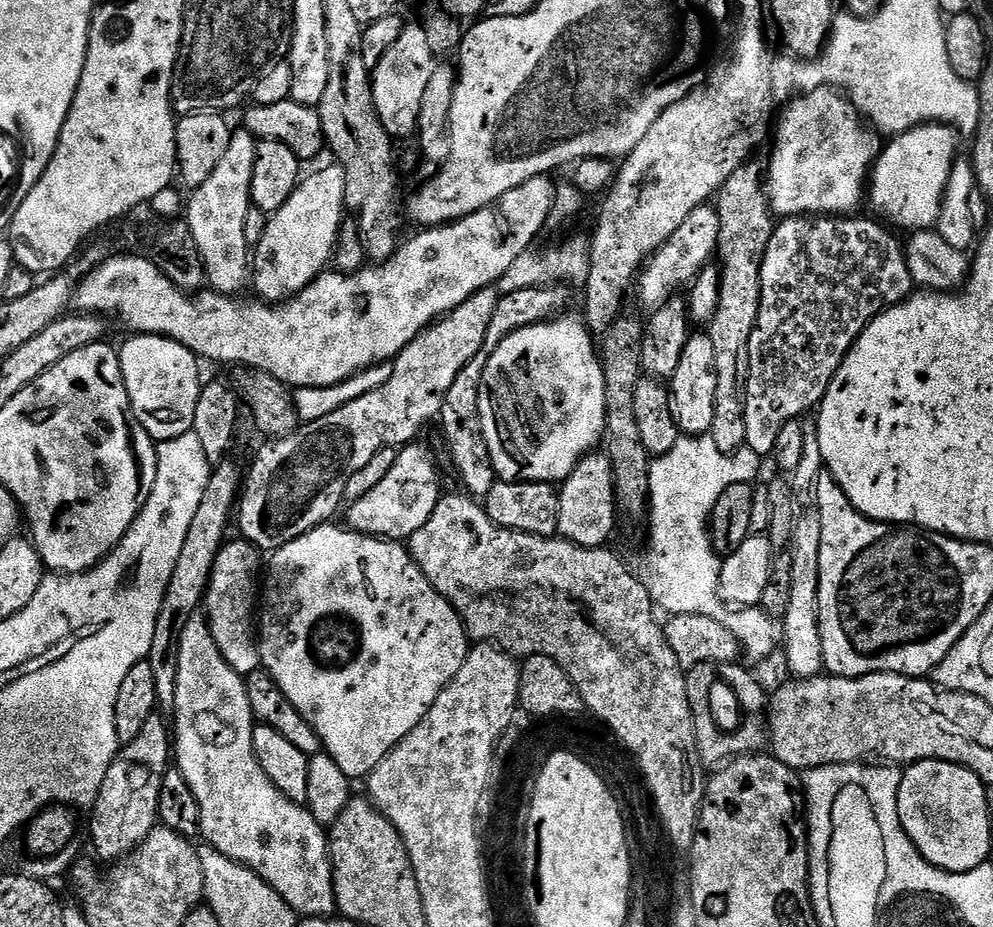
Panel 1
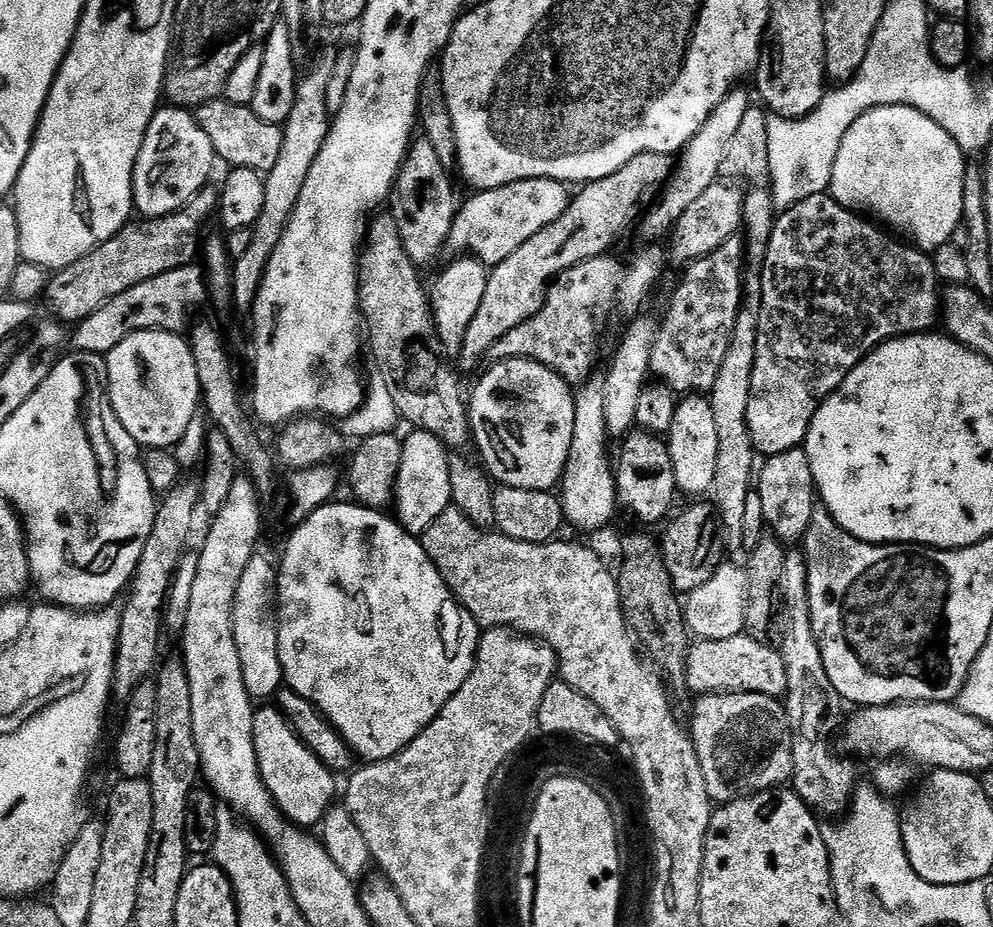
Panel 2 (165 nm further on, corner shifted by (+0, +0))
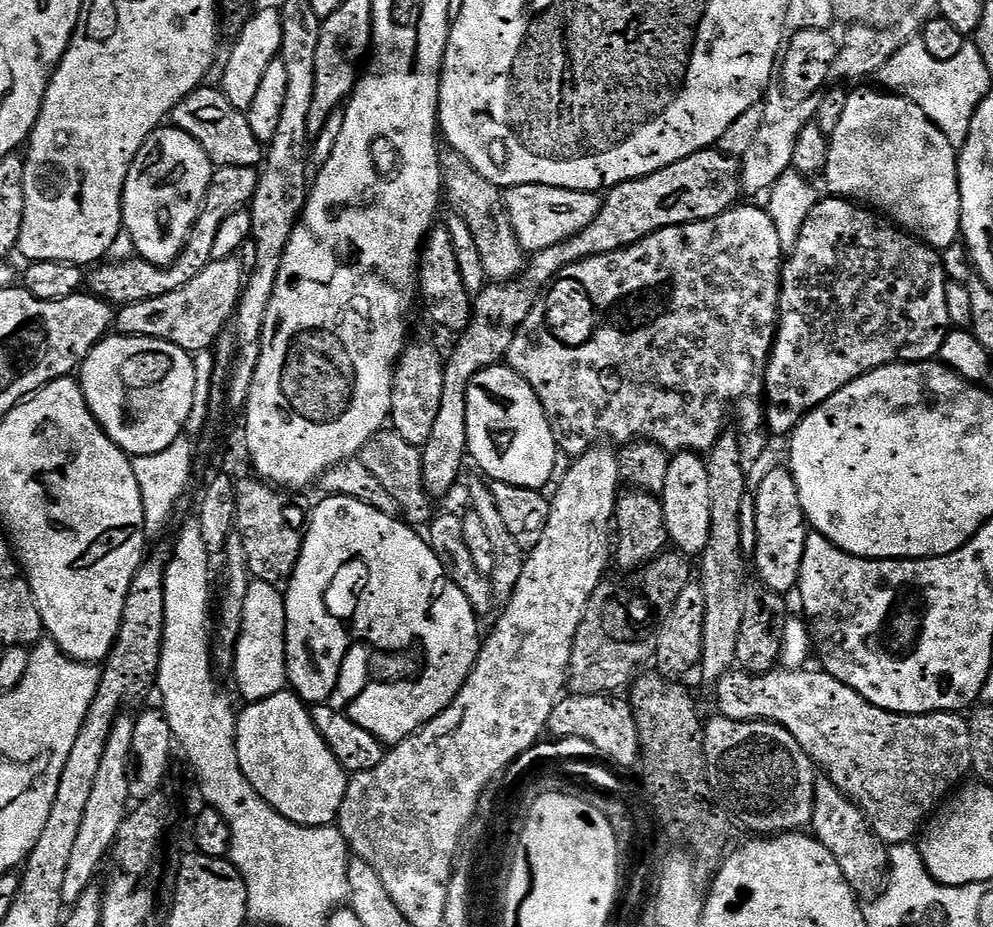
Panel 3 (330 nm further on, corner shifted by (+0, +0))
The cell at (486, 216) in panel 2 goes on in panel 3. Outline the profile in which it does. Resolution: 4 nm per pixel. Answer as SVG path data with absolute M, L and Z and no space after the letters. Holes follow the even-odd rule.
M541 184L514 186L504 192L504 205L514 226L514 234L528 254L546 250L586 230L586 226L590 226L590 222L598 216L601 203L601 197L595 192L579 192Z

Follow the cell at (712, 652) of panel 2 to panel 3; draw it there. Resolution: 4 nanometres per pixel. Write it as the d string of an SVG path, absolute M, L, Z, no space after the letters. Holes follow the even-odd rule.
M743 670L727 672L714 684L719 715L731 720L768 720L794 734L798 746L802 746L817 769L864 812L878 839L888 846L909 843L941 801L961 783L959 780L972 772L967 719L954 712L927 712L924 716L887 712L862 698L862 694L850 686L838 682L829 672L808 671L777 670L761 676L752 676Z

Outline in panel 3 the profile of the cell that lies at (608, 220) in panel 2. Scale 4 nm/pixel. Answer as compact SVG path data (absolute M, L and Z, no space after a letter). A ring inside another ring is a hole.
M715 147L704 148L654 174L627 180L607 189L598 216L590 222L590 226L586 226L586 230L535 253L515 280L492 282L479 292L472 306L470 322L459 333L457 340L460 341L453 346L452 353L447 353L444 361L442 406L438 406L434 430L430 430L430 438L422 446L422 482L428 495L442 498L461 479L460 467L468 456L466 390L474 374L493 368L507 357L510 342L514 342L514 334L520 329L520 324L526 322L538 297L562 269L580 260L589 260L592 256L629 248L663 228L721 216L741 196L739 163Z

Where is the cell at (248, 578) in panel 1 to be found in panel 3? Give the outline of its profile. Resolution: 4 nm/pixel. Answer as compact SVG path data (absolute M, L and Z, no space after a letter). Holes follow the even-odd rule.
M253 580L246 590L246 600L242 602L242 624L236 643L235 672L236 688L248 702L270 698L285 691L288 684L284 592L261 580Z

